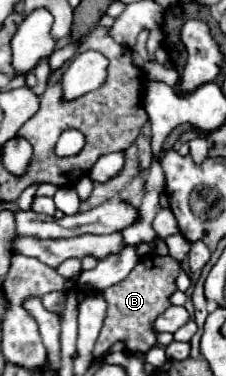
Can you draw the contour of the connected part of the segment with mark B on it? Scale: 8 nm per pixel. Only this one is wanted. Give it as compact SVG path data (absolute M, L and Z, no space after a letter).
M157 253L147 255L141 259L135 269L129 273L129 277L109 289L103 291L107 299L107 317L103 321L101 335L95 343L93 355L99 357L105 349L109 349L117 341L125 341L125 349L129 353L133 351L149 351L157 343L157 333L155 333L155 319L171 305L169 297L177 291L175 279L181 271L181 265L173 257L161 257Z

